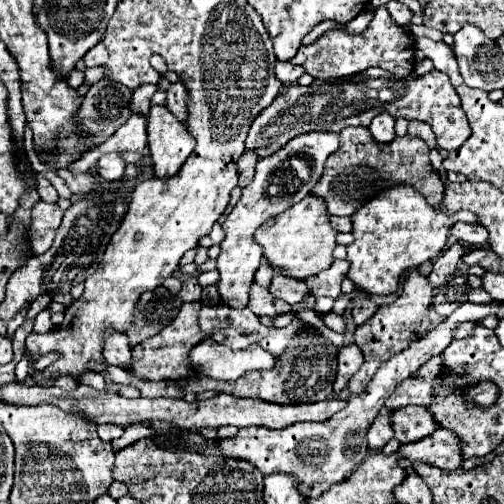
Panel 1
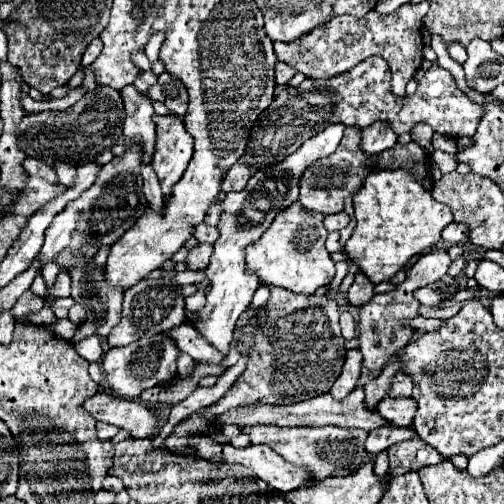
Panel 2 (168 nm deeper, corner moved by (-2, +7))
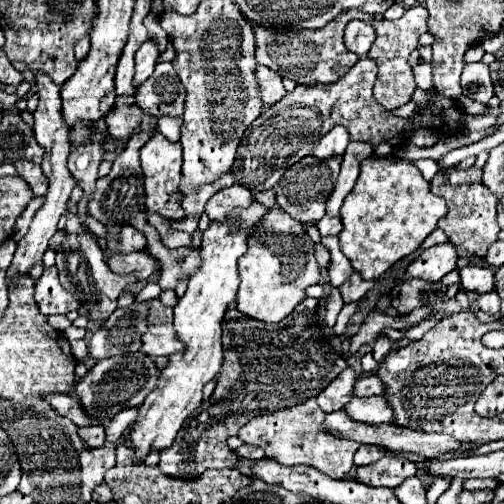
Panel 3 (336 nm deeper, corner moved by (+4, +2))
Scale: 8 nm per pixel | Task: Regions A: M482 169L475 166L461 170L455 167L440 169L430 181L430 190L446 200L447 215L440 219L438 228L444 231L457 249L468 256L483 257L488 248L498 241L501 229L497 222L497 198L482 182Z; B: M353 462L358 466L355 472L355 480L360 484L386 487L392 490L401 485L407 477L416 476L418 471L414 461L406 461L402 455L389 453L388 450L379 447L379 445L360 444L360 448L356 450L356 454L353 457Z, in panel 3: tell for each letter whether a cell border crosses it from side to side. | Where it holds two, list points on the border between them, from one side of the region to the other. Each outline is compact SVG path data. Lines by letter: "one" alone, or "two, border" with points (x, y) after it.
A: one
B: two, border (389, 453), (384, 454), (378, 460), (369, 464), (358, 466)

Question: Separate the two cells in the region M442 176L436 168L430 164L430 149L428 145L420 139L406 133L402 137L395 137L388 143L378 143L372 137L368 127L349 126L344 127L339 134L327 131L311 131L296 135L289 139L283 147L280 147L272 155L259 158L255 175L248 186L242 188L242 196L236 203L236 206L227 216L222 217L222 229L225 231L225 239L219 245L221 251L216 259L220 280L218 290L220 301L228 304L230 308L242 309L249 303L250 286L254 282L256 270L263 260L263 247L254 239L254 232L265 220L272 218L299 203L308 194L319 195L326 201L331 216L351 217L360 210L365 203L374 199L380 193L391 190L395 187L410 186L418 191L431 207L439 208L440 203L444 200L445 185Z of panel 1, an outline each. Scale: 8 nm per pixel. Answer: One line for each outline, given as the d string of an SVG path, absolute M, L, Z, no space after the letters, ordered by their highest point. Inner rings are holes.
M349 126L340 131L339 147L327 157L323 175L311 194L323 197L331 216L351 217L380 193L400 186L412 187L431 207L439 208L445 198L442 176L430 164L430 149L420 137L406 133L388 143L378 143L368 127Z
M311 131L289 139L272 155L259 158L255 175L248 186L242 188L242 196L227 216L222 217L225 239L219 245L221 251L216 259L220 280L220 301L230 308L242 309L249 303L250 286L256 270L263 260L263 247L254 239L254 232L265 220L272 218L299 203L318 183L323 175L326 159L339 147L339 134L327 131Z

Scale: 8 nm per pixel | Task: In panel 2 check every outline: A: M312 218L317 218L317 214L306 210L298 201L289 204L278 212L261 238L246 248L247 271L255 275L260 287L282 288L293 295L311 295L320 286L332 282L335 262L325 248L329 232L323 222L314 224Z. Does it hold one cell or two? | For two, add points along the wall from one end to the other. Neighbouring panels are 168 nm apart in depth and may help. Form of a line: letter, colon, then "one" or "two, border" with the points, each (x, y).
A: one

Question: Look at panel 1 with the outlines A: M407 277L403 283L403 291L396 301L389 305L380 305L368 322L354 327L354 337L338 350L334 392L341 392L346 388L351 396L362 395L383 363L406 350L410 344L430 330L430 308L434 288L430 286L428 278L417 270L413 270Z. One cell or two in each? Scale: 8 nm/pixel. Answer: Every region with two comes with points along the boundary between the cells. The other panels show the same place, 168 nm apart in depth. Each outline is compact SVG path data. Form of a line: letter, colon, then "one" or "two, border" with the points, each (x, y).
A: two, border (351, 341), (361, 351), (363, 362), (349, 378), (346, 387)

